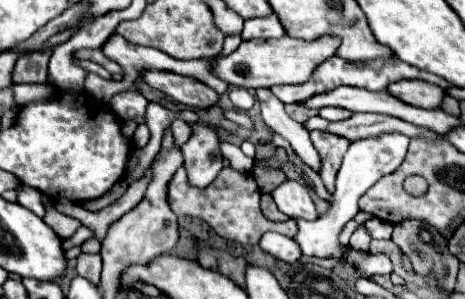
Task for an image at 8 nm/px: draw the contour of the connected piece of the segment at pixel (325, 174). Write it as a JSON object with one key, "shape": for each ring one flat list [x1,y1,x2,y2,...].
{"shape":[[320,130,310,132,310,138,312,138,314,148,320,152,320,162,322,162,320,178,322,178,322,182,326,184,326,188,328,188,330,192,334,192,336,172,338,172,338,168,340,168,340,160,342,160,342,156,344,156,344,152,348,150,350,140,344,140,344,138,340,138,340,136,332,136,332,134,320,132]]}

